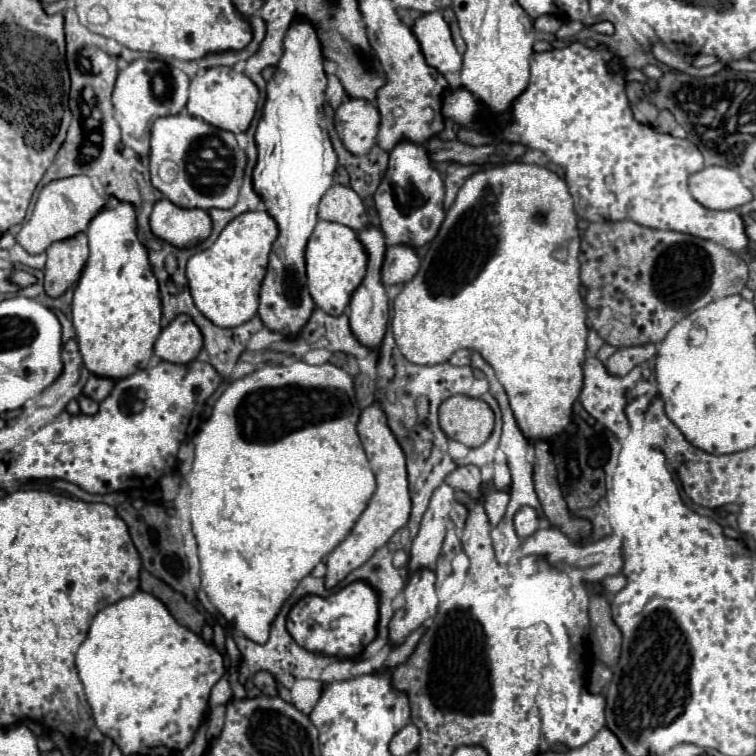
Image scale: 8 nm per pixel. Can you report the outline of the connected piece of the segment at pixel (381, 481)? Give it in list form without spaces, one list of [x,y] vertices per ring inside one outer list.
[[[374,402],[372,406],[368,406],[362,412],[360,422],[358,422],[358,434],[364,444],[370,466],[374,466],[374,476],[376,476],[378,486],[376,486],[376,492],[374,492],[368,508],[362,512],[356,526],[352,528],[352,532],[328,554],[328,558],[326,558],[326,566],[328,566],[326,588],[338,586],[354,568],[360,568],[362,564],[366,564],[370,560],[370,556],[380,546],[384,546],[396,530],[400,530],[408,522],[408,516],[410,516],[412,504],[410,504],[410,494],[408,494],[404,452],[402,452],[400,444],[396,442],[394,434],[390,432],[390,428],[386,424],[386,414],[382,412],[378,402]]]

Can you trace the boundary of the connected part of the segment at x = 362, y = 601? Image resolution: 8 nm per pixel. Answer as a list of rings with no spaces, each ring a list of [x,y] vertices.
[[[356,580],[330,596],[300,598],[286,618],[290,636],[308,652],[324,656],[358,656],[376,638],[376,624],[380,620],[378,590],[366,580]]]

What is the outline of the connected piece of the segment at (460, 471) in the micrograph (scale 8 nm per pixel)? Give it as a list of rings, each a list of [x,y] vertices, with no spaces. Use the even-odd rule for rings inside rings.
[[[458,466],[452,474],[446,476],[446,484],[450,484],[456,490],[464,490],[468,494],[480,492],[480,470],[478,466]]]

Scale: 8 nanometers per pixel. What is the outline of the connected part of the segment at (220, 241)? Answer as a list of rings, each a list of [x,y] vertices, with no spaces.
[[[244,212],[220,232],[216,242],[194,254],[186,266],[188,288],[196,308],[216,326],[235,328],[256,316],[260,284],[266,274],[268,254],[278,236],[278,226],[268,212]]]

